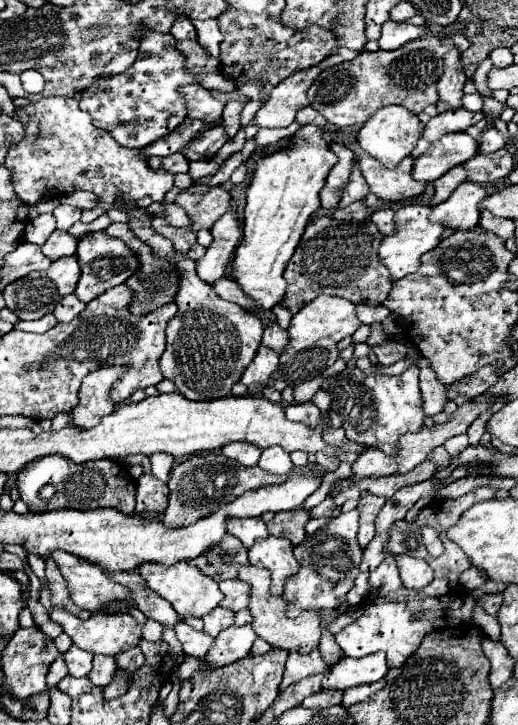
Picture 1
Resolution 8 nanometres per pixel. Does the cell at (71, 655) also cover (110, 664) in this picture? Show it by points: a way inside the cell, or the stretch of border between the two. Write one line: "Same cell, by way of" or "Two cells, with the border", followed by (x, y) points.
Two cells, with the border (87, 677), (87, 675), (89, 675), (92, 669), (94, 654)

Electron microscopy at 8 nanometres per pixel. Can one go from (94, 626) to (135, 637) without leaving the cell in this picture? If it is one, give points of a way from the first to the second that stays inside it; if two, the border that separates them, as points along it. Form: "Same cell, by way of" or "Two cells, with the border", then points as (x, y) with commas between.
Same cell, by way of (115, 634)

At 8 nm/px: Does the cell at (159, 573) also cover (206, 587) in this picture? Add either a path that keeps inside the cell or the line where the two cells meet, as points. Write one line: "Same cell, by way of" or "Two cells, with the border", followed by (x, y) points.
Same cell, by way of (183, 584)

